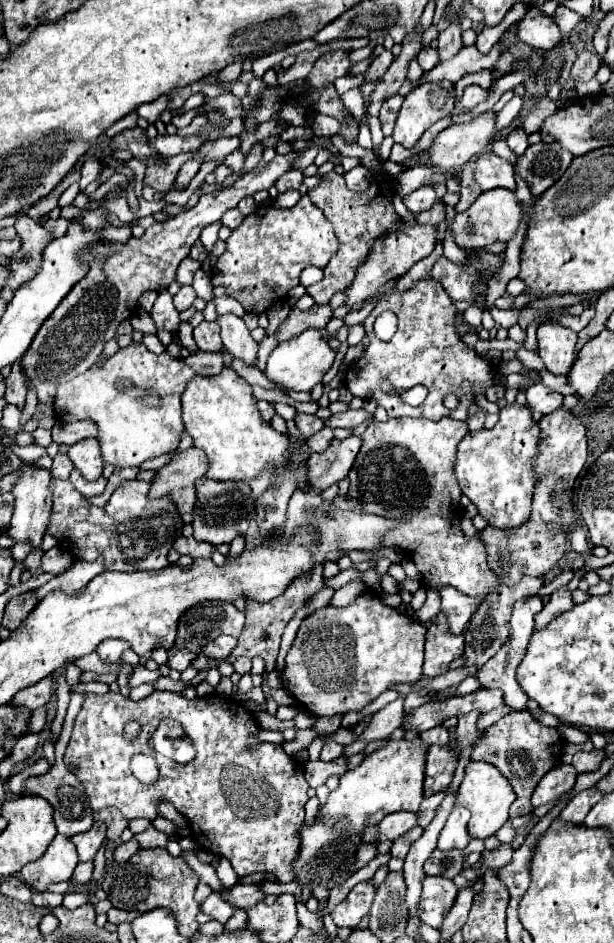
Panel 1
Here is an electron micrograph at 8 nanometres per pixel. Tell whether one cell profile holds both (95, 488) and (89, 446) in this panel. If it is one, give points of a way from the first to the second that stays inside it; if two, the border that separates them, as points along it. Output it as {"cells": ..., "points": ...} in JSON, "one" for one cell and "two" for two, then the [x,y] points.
{"cells":"two","points":[[74,468],[77,468],[77,471],[80,471],[80,474],[88,482],[95,482],[98,478],[103,477]]}

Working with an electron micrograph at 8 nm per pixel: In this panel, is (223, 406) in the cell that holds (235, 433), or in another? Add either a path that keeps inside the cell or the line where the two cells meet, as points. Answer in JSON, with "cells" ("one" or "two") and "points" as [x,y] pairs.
{"cells":"one","points":[[223,420]]}

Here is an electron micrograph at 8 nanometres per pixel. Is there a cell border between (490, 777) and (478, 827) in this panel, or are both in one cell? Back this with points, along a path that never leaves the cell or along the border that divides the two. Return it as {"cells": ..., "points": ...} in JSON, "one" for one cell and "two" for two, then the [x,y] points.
{"cells":"one","points":[[493,802]]}

